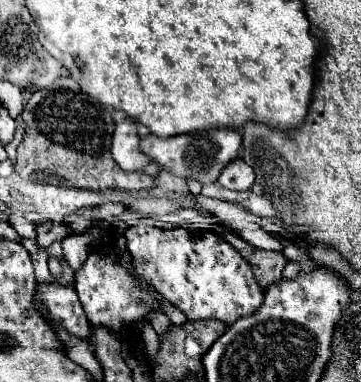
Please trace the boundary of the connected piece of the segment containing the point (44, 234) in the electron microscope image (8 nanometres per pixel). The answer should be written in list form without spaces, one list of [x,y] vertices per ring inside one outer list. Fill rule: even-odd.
[[[46,221],[46,223],[40,223],[38,225],[38,235],[36,235],[36,243],[40,247],[48,247],[50,243],[54,241],[62,241],[66,235],[70,235],[70,227],[64,221],[60,223],[54,223],[54,221]]]

